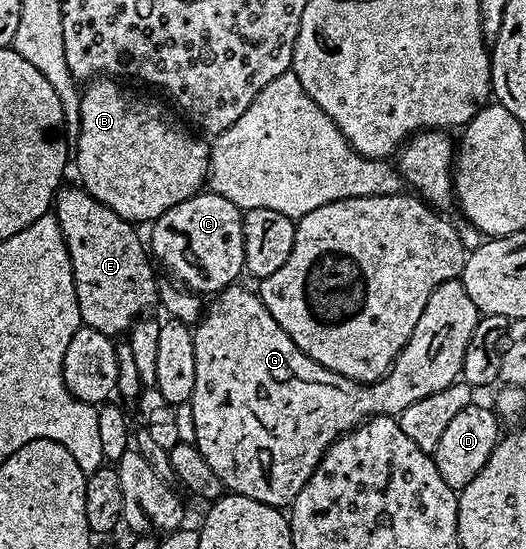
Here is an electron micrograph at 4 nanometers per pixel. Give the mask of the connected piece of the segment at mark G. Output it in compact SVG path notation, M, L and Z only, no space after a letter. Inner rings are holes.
M453 278L440 284L432 292L408 344L398 353L388 373L379 382L365 383L340 376L308 357L288 336L288 332L272 320L261 297L255 291L253 294L245 290L242 284L219 290L211 302L214 303L205 307L192 330L196 384L189 404L195 421L194 445L229 493L248 496L279 508L293 503L300 488L304 488L312 472L316 472L329 447L342 435L367 419L400 415L408 404L416 404L426 396L444 392L444 388L459 381L464 352L480 317L462 281Z

